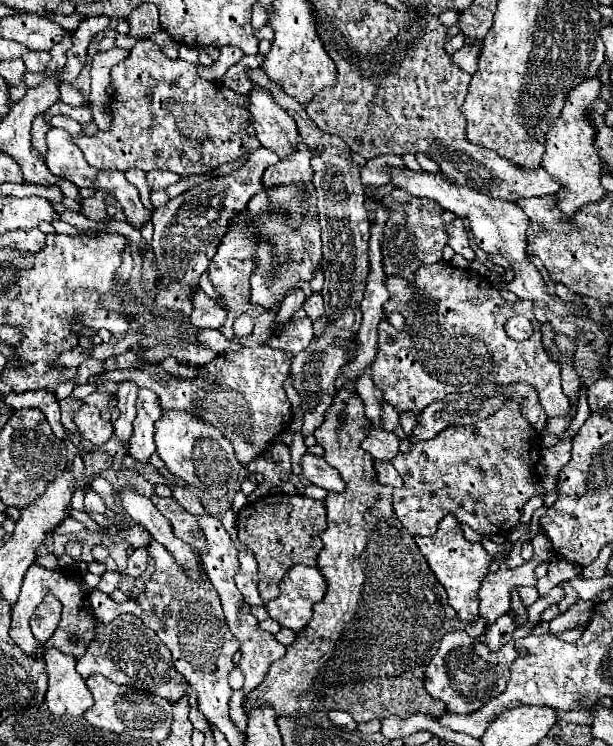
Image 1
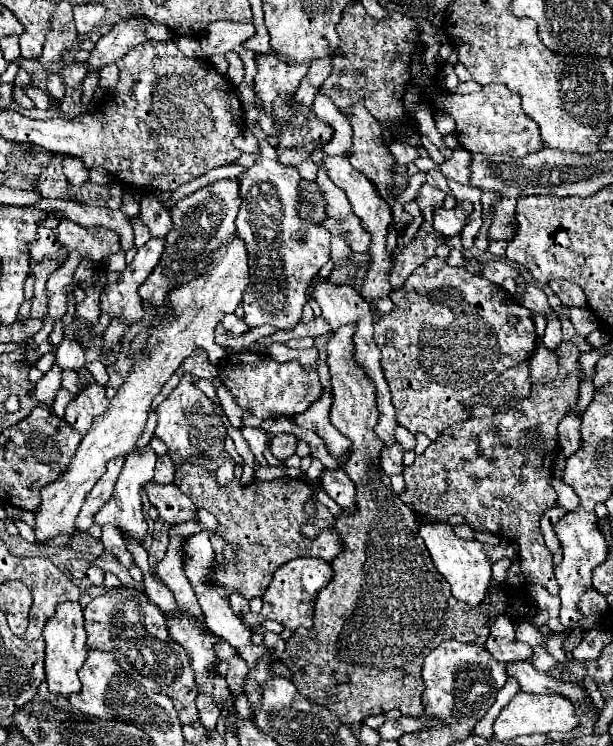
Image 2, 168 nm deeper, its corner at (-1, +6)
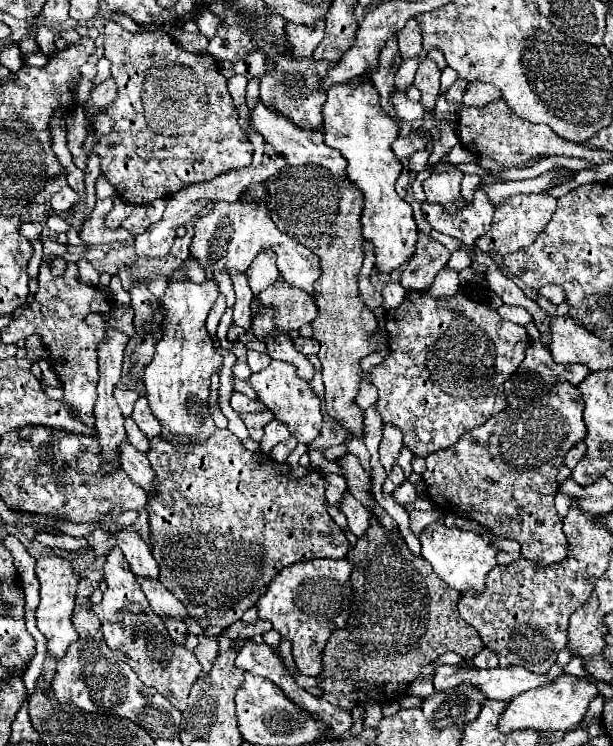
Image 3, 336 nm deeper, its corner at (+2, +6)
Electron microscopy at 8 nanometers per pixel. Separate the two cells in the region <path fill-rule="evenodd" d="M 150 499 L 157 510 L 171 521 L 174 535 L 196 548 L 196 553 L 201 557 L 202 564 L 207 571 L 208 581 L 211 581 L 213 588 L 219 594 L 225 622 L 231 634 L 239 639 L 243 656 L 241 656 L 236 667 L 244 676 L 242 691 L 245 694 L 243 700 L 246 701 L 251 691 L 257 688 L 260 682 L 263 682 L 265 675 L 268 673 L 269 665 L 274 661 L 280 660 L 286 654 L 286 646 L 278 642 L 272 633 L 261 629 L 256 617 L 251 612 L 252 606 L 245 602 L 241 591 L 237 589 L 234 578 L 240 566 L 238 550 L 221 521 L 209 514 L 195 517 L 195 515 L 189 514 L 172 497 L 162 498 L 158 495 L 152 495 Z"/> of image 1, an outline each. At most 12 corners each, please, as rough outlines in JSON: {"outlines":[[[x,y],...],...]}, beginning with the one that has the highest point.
{"outlines":[[[152,495],[157,510],[171,521],[174,535],[202,558],[207,542],[175,498]],[[196,520],[201,559],[243,656],[246,701],[286,646],[261,629],[237,589],[238,550],[221,521]]]}

